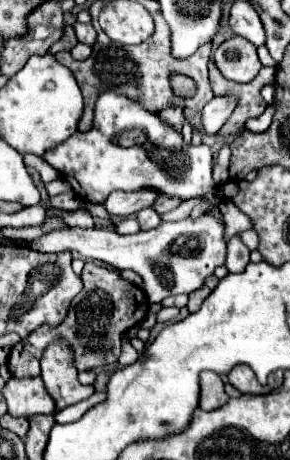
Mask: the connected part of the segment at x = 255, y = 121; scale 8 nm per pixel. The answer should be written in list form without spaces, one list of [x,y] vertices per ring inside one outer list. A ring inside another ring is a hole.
[[[268,106],[262,116],[250,118],[246,122],[246,130],[250,130],[250,132],[264,132],[264,130],[268,130],[268,126],[272,122],[272,116],[274,116],[274,106]]]

